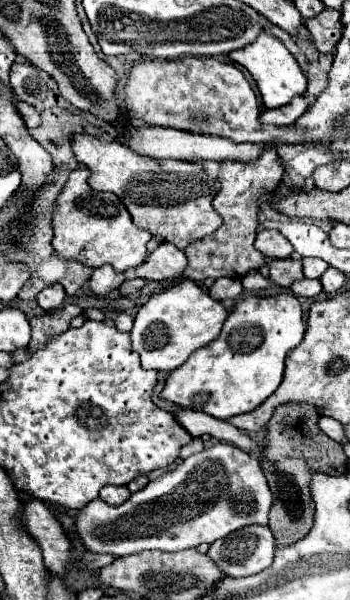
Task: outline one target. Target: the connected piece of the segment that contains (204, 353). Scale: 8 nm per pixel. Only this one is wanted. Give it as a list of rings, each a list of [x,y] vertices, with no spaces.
[[[294,295],[246,297],[226,317],[218,339],[194,351],[186,365],[168,375],[160,397],[216,419],[248,413],[282,383],[284,359],[304,339],[304,331],[302,309]]]

